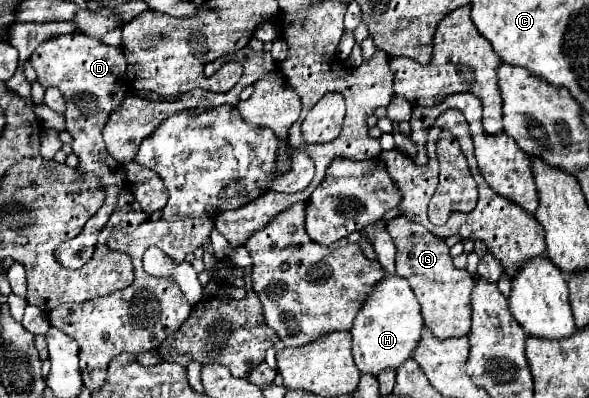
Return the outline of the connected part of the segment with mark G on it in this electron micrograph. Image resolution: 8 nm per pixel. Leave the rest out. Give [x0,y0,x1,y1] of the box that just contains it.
[386,216,476,338]

